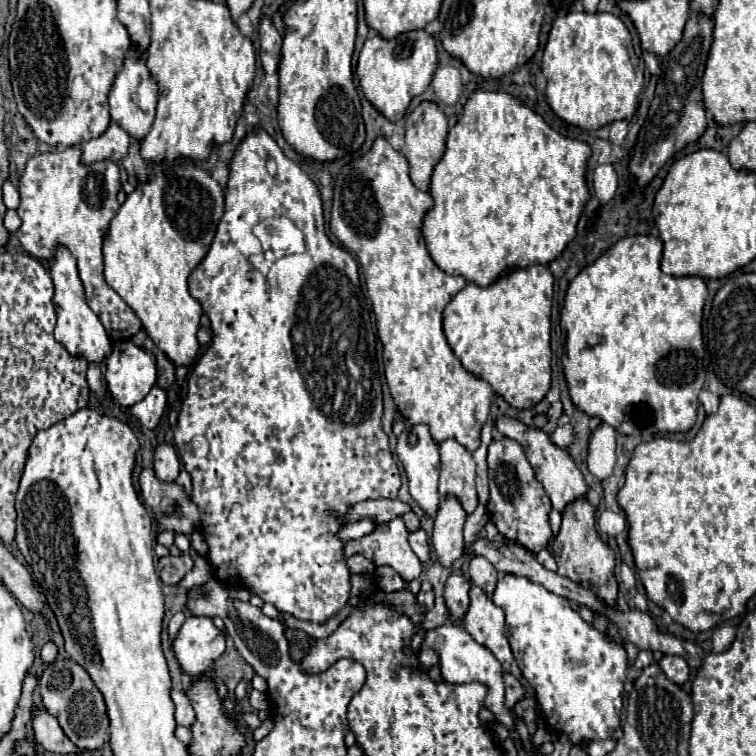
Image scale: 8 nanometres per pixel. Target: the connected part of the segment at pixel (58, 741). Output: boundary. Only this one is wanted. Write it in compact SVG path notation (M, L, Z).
M35 705L31 709L31 727L33 727L37 743L45 751L49 751L53 755L73 755L73 753L79 753L79 749L63 733L59 721L51 713L47 713L47 709L43 705Z

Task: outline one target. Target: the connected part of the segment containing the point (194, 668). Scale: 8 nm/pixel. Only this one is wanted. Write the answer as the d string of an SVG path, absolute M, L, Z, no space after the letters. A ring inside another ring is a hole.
M187 617L173 641L175 657L185 673L197 677L225 651L225 633L209 617Z

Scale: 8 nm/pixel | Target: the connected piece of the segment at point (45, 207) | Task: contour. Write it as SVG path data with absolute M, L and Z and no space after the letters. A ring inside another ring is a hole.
M67 147L61 151L37 153L27 161L25 171L19 179L21 205L17 209L23 221L17 231L17 239L31 257L51 261L51 257L55 255L55 245L61 243L77 259L87 305L99 317L109 339L113 341L131 339L141 329L141 321L133 313L133 309L103 279L101 243L109 221L119 211L119 189L121 183L117 163L113 163L111 159L103 159L91 165L83 165L81 149Z

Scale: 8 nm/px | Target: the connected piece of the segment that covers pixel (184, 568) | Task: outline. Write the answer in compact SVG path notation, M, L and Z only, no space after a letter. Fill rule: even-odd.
M183 553L181 557L167 555L167 557L159 559L157 567L159 567L159 575L161 575L161 581L163 583L177 585L195 567L195 561L187 553Z

